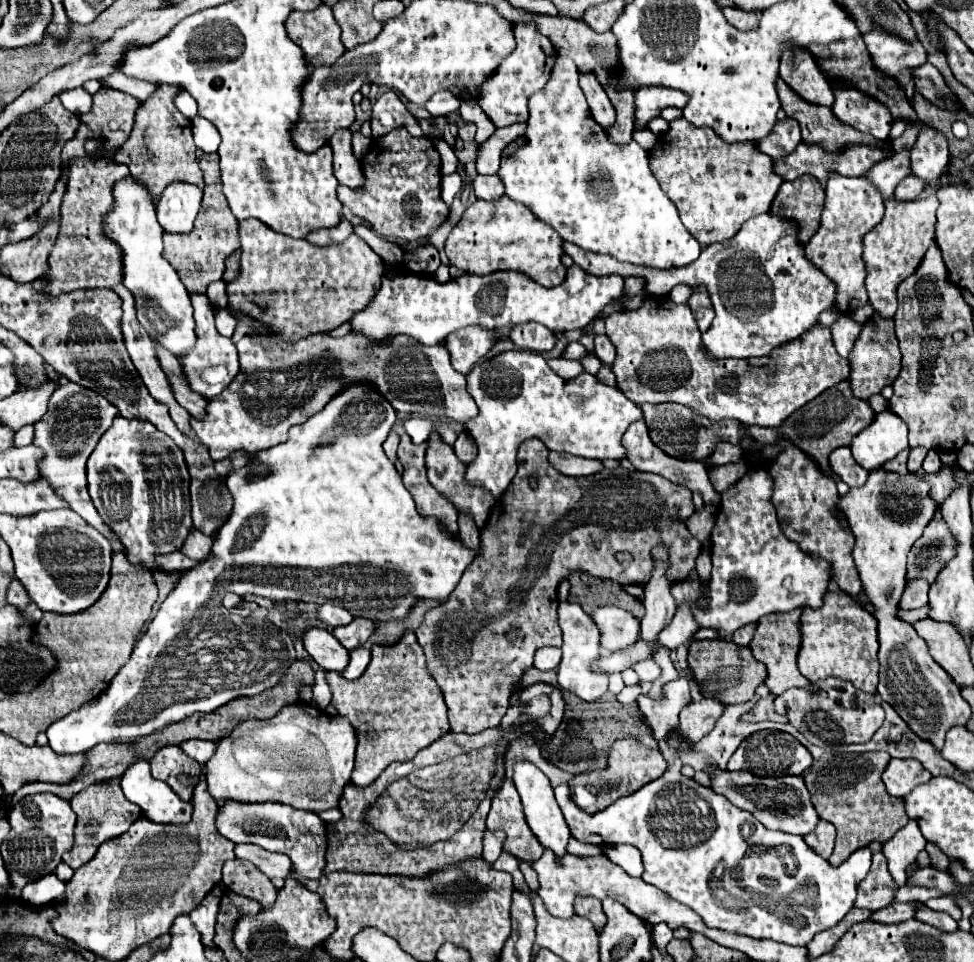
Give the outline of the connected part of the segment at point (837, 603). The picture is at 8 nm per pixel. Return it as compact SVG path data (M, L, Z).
M828 593L824 605L820 609L804 609L800 615L800 651L798 651L798 669L808 681L820 681L826 677L838 677L842 681L850 681L856 689L864 693L876 693L878 685L878 633L876 633L876 617L864 611L858 603L854 603L844 593Z

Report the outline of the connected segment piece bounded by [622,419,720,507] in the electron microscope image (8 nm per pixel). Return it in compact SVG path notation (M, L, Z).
M638 419L634 421L626 433L624 433L624 447L628 449L628 459L632 461L632 465L638 469L638 471L648 471L648 473L656 473L656 475L662 475L664 479L672 481L672 483L678 483L678 485L684 485L688 487L690 491L700 491L702 497L704 497L704 503L714 503L716 507L720 505L720 495L714 491L710 479L708 479L708 471L706 471L706 465L702 461L680 461L680 459L674 459L670 455L666 455L662 449L658 449L650 435L648 435L648 427L644 423L644 419Z

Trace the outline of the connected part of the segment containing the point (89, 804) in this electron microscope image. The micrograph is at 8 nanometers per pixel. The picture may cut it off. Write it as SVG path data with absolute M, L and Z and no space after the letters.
M118 781L90 785L88 789L82 789L76 797L72 797L70 803L72 803L74 813L78 815L78 821L76 821L76 829L74 829L74 847L68 853L64 853L62 861L66 865L70 865L74 871L78 867L82 867L84 863L88 863L96 855L98 847L104 841L114 839L114 837L120 837L142 815L140 813L140 807L138 805L132 805L124 797Z

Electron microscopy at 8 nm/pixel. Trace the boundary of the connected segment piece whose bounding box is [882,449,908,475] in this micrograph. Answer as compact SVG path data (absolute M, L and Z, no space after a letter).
M908 449L899 453L894 459L886 462L882 467L885 471L894 471L894 473L904 475L904 473L908 473L906 459L908 459Z

